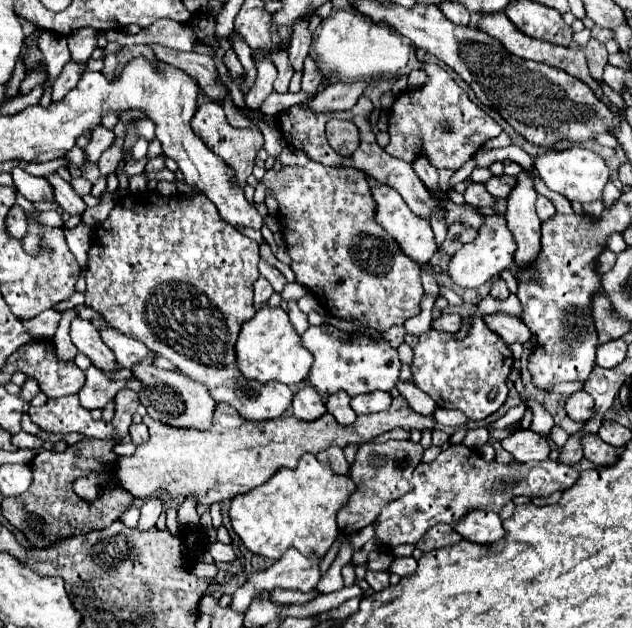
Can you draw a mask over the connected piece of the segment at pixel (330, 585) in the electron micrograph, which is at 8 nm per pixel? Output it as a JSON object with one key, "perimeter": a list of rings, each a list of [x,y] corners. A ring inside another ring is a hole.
{"perimeter":[[[332,564],[330,570],[326,572],[326,576],[320,578],[316,590],[322,592],[322,594],[328,594],[328,592],[336,592],[336,590],[344,588],[344,582],[342,582],[342,574],[340,574],[340,570],[342,570],[342,566]]]}

